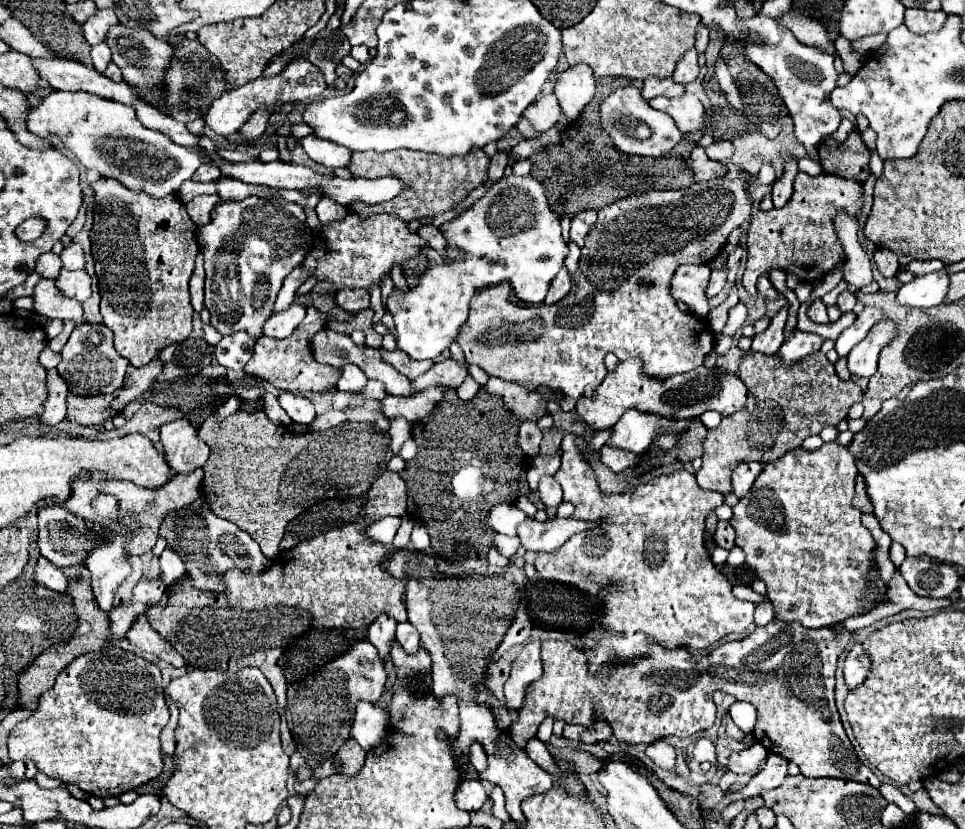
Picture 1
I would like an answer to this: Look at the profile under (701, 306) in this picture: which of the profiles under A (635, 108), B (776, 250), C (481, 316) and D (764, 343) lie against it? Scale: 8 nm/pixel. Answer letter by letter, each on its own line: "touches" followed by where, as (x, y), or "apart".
A: apart
B: apart
C: touches (673, 274)
D: apart

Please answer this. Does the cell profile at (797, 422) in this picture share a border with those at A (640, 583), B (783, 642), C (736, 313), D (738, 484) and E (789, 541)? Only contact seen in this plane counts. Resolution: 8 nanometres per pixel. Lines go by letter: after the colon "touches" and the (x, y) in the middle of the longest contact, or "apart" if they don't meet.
A: touches (707, 488)
B: apart
C: apart
D: touches (737, 466)
E: touches (783, 455)

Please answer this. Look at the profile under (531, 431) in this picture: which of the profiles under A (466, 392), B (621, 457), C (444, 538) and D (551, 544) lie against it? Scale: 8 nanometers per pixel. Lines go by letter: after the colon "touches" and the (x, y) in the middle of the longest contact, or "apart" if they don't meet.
A: apart
B: apart
C: touches (518, 442)
D: apart

